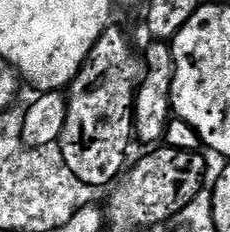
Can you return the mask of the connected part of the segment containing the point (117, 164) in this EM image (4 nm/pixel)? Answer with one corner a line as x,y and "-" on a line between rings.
111,25
100,33
92,53
88,53
85,65
68,88
68,117
60,146
68,169
89,187
109,188
127,166
126,150
134,135
134,97
143,74
139,52
134,52
129,37
117,25

